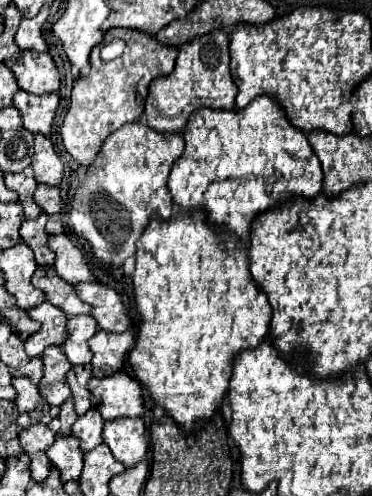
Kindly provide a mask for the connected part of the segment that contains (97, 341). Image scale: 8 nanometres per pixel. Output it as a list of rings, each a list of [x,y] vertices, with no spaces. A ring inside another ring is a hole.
[[[98,331],[90,339],[90,351],[92,351],[92,369],[94,377],[106,377],[116,373],[126,359],[126,353],[134,347],[136,335],[132,331],[124,333],[108,333],[108,331]]]

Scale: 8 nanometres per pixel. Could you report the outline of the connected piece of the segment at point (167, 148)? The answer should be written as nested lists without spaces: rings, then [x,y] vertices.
[[[140,121],[124,125],[104,141],[70,209],[70,227],[80,239],[90,243],[96,259],[112,267],[122,267],[128,257],[136,255],[136,241],[148,223],[154,217],[162,221],[170,219],[172,197],[166,181],[182,151],[182,135],[160,135]]]

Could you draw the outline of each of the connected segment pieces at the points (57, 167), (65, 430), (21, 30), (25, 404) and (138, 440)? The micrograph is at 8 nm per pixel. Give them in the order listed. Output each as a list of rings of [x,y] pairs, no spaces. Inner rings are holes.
[[[36,133],[34,135],[34,155],[32,155],[32,169],[36,183],[44,185],[58,185],[64,177],[64,165],[54,151],[54,145],[48,137]]]
[[[66,399],[62,405],[60,405],[60,415],[58,415],[58,421],[60,421],[60,429],[58,429],[58,435],[64,437],[64,435],[70,435],[70,427],[72,423],[76,421],[76,411],[74,411],[74,403],[72,399]]]
[[[44,5],[36,17],[22,19],[22,23],[16,31],[16,43],[18,43],[20,49],[46,51],[46,43],[42,39],[42,25],[46,23],[48,15],[50,15],[50,7]]]
[[[14,377],[12,385],[18,393],[14,405],[20,413],[28,413],[28,411],[42,411],[44,415],[48,413],[48,403],[44,403],[44,397],[38,393],[38,387],[28,379],[28,377]]]
[[[124,417],[104,423],[102,439],[110,447],[112,455],[126,467],[136,465],[146,457],[146,427],[140,417]]]

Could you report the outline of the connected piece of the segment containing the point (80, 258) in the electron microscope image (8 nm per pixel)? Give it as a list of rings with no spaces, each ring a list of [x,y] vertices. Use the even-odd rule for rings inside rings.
[[[64,233],[50,235],[48,237],[48,247],[56,253],[54,269],[64,281],[68,281],[70,285],[84,283],[84,281],[94,281],[82,251],[74,245],[74,241],[68,235],[64,235]]]

